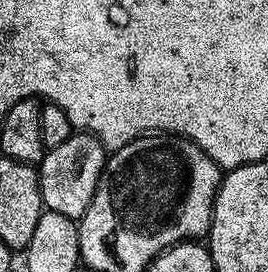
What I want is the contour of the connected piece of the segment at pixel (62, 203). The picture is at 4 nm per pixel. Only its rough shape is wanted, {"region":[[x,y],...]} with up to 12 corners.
{"region":[[72,134],[36,167],[43,208],[81,219],[107,158]]}

